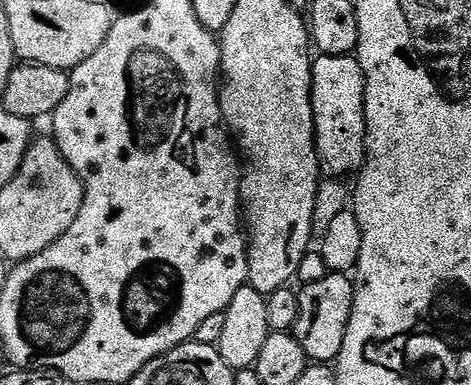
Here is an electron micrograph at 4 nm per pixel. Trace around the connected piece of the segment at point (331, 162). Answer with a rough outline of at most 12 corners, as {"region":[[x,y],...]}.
{"region":[[355,56],[312,63],[316,154],[329,178],[364,165]]}

